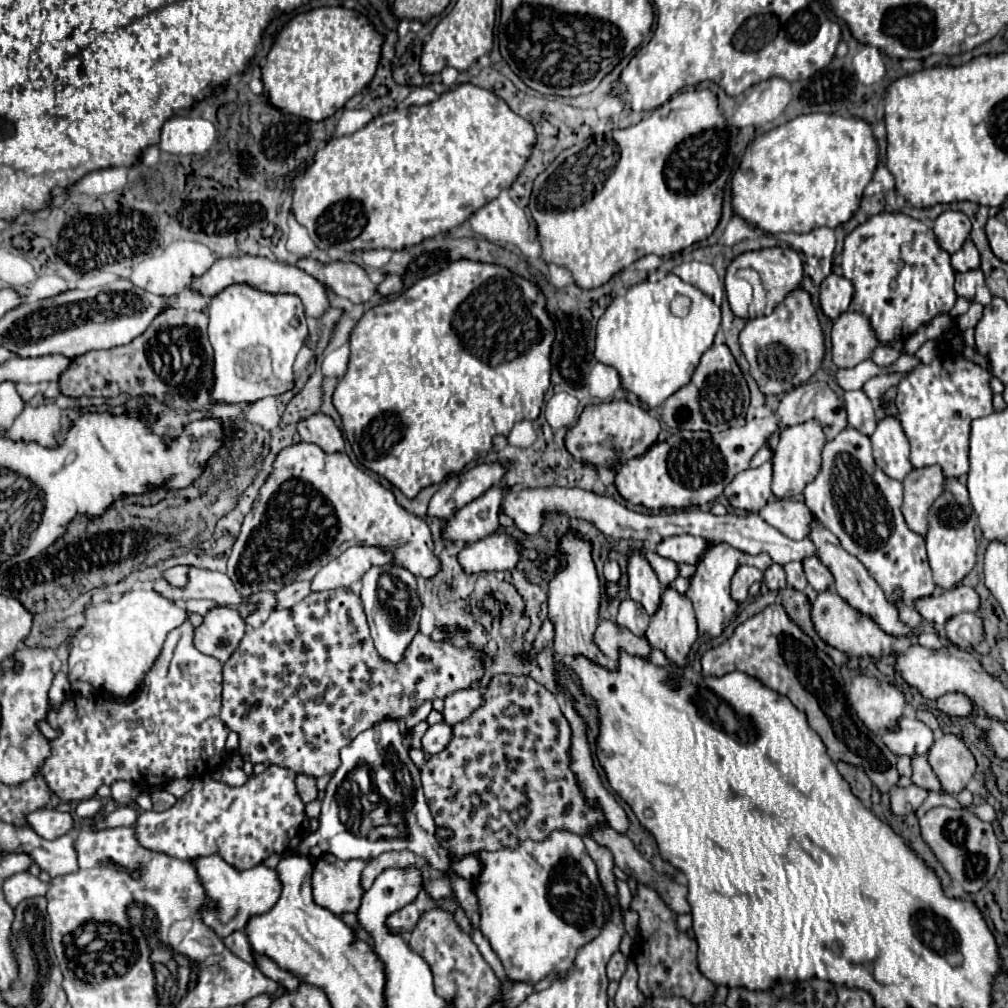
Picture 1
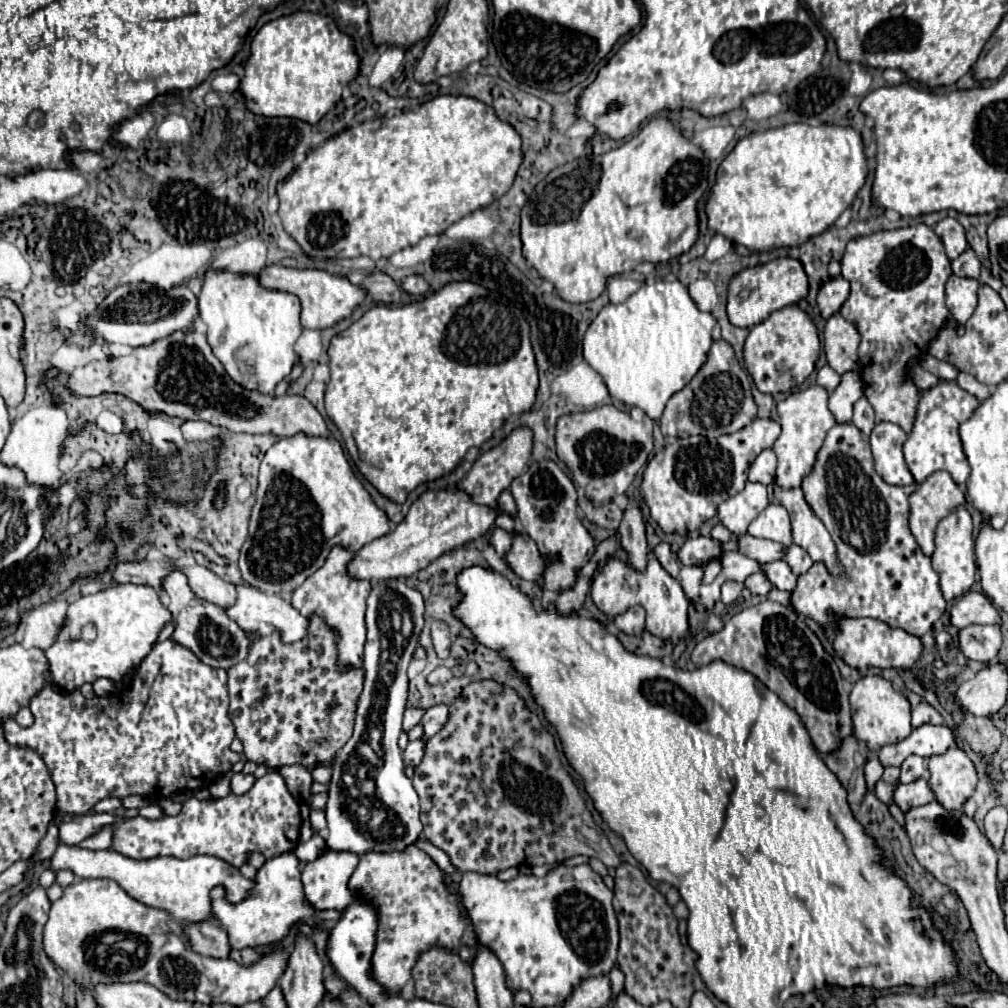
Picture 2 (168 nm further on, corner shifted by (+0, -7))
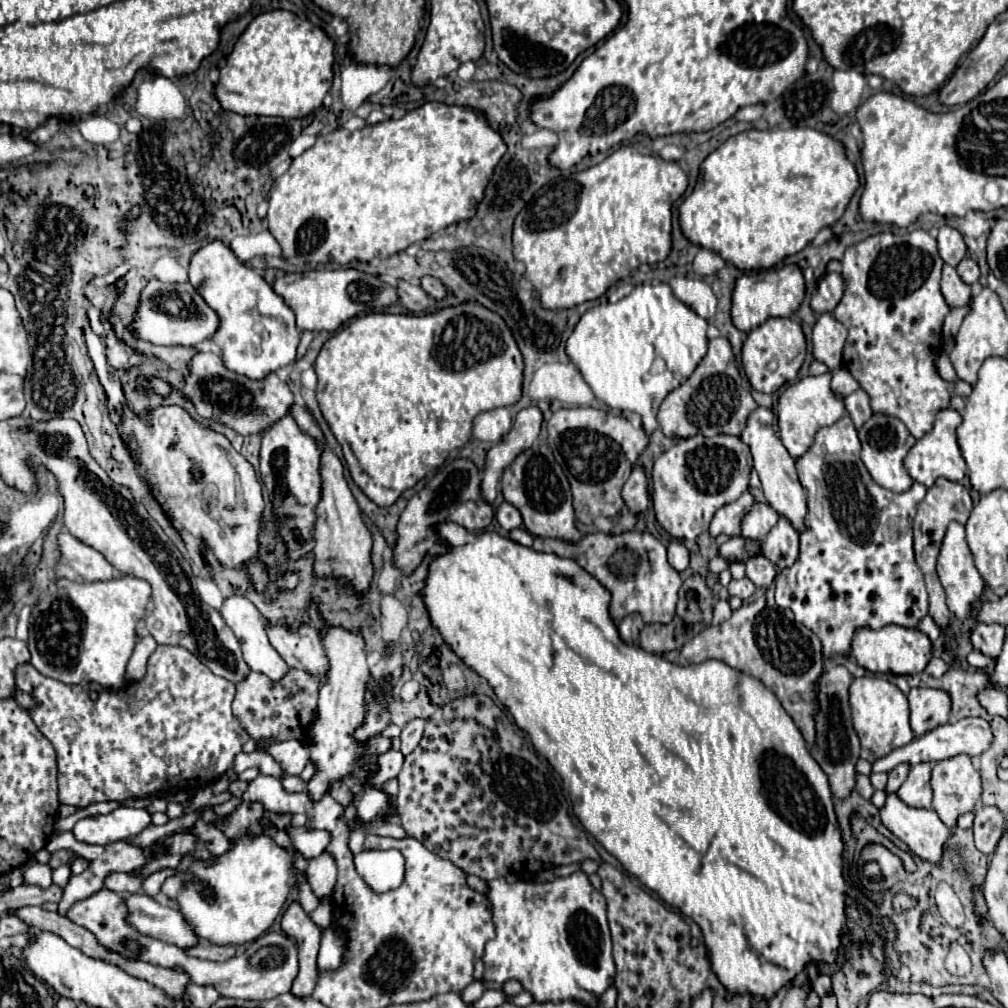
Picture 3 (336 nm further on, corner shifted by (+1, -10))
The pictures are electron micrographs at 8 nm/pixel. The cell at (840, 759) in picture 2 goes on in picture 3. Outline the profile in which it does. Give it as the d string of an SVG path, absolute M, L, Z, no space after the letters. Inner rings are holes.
M831 665L829 671L821 677L821 683L817 687L817 699L821 703L821 711L817 715L817 741L811 747L813 759L819 763L819 767L829 775L833 797L847 799L851 791L855 789L855 763L859 759L859 737L851 725L851 711L849 711L849 695L847 689L851 685L853 677L851 673L841 665Z

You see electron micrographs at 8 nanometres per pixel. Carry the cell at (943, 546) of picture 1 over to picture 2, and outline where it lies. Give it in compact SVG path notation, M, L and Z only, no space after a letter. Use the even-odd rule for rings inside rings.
M960 506L956 512L946 516L944 520L940 520L940 524L936 528L936 550L932 554L932 568L940 576L940 588L942 588L942 594L948 602L952 602L958 596L964 596L976 580L974 578L976 576L976 564L974 564L972 530L974 530L972 516L964 506Z

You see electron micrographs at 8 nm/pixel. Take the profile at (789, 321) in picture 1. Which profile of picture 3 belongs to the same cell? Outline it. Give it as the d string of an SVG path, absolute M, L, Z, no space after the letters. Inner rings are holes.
M773 317L767 319L761 327L753 329L743 343L743 369L755 391L775 393L783 385L797 379L797 373L807 355L807 341L799 321Z

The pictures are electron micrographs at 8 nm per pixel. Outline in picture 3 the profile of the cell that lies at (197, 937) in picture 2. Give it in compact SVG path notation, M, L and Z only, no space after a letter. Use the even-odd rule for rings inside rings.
M143 893L127 895L125 901L129 907L129 923L139 933L177 945L181 949L199 945L199 935L175 905L159 903L157 899Z

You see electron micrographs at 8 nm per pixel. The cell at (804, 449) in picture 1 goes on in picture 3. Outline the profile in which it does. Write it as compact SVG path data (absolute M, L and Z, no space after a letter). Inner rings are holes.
M825 373L825 375L819 375L819 377L803 377L797 383L789 385L779 397L779 403L777 403L779 435L781 435L785 449L795 459L807 453L807 449L813 445L815 433L821 427L829 427L845 415L843 399L837 399L833 395L829 381L831 381L831 373Z

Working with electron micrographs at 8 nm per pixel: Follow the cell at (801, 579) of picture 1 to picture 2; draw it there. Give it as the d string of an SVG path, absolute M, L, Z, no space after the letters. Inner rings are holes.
M774 560L768 564L762 564L762 574L778 588L778 590L786 590L792 592L794 584L796 584L796 576L792 574L790 566L784 560Z

